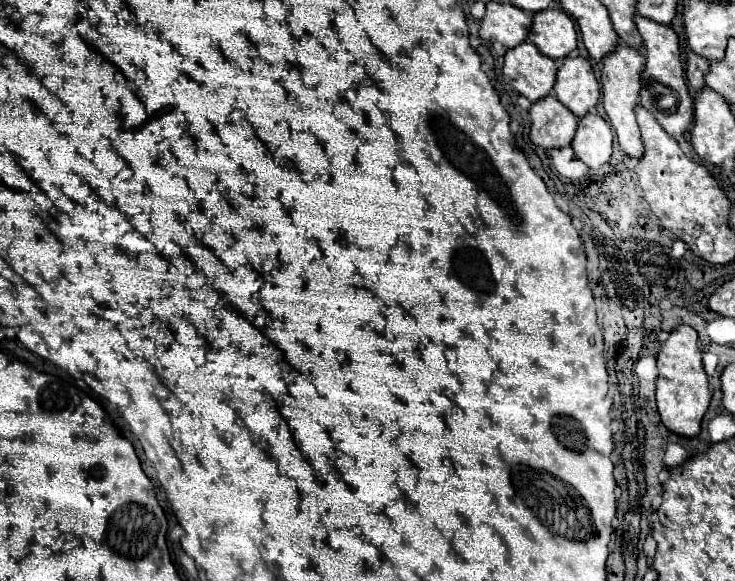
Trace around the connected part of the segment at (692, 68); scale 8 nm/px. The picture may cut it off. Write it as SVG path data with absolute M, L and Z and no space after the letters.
M687 46L683 48L683 52L685 52L685 74L687 74L687 80L689 80L689 84L695 90L701 90L705 86L703 76L705 76L705 70L709 70L709 60L705 60L699 54L691 52Z

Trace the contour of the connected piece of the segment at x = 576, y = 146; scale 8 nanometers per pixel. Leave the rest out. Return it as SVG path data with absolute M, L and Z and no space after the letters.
M587 112L579 118L579 128L571 142L573 152L589 168L599 168L611 156L613 132L609 124L595 112Z

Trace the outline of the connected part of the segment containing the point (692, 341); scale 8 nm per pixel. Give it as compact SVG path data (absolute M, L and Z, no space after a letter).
M681 324L675 330L671 330L669 338L663 342L659 354L657 354L657 408L663 424L681 436L697 436L701 430L701 418L709 408L711 392L707 374L701 364L701 348L697 346L697 332Z

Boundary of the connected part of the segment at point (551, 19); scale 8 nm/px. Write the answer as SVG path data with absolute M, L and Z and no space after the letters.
M561 8L541 10L533 16L529 40L549 58L565 58L571 50L577 48L575 22Z

